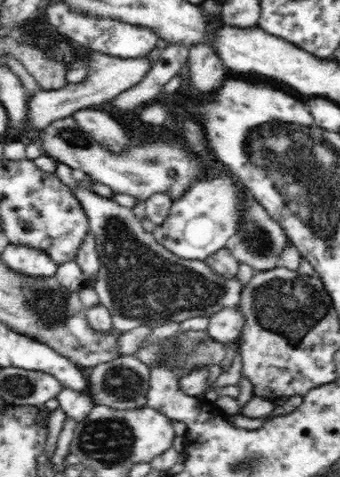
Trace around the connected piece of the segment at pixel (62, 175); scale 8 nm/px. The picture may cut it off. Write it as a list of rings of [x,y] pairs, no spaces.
[[[56,161],[58,178],[71,188],[87,215],[99,255],[95,292],[100,304],[111,314],[113,328],[120,333],[139,326],[160,326],[165,322],[182,322],[194,316],[211,317],[223,308],[237,306],[241,300],[242,282],[237,276],[225,278],[212,271],[205,262],[179,258],[145,232],[133,210],[96,191],[76,183],[77,171]]]

